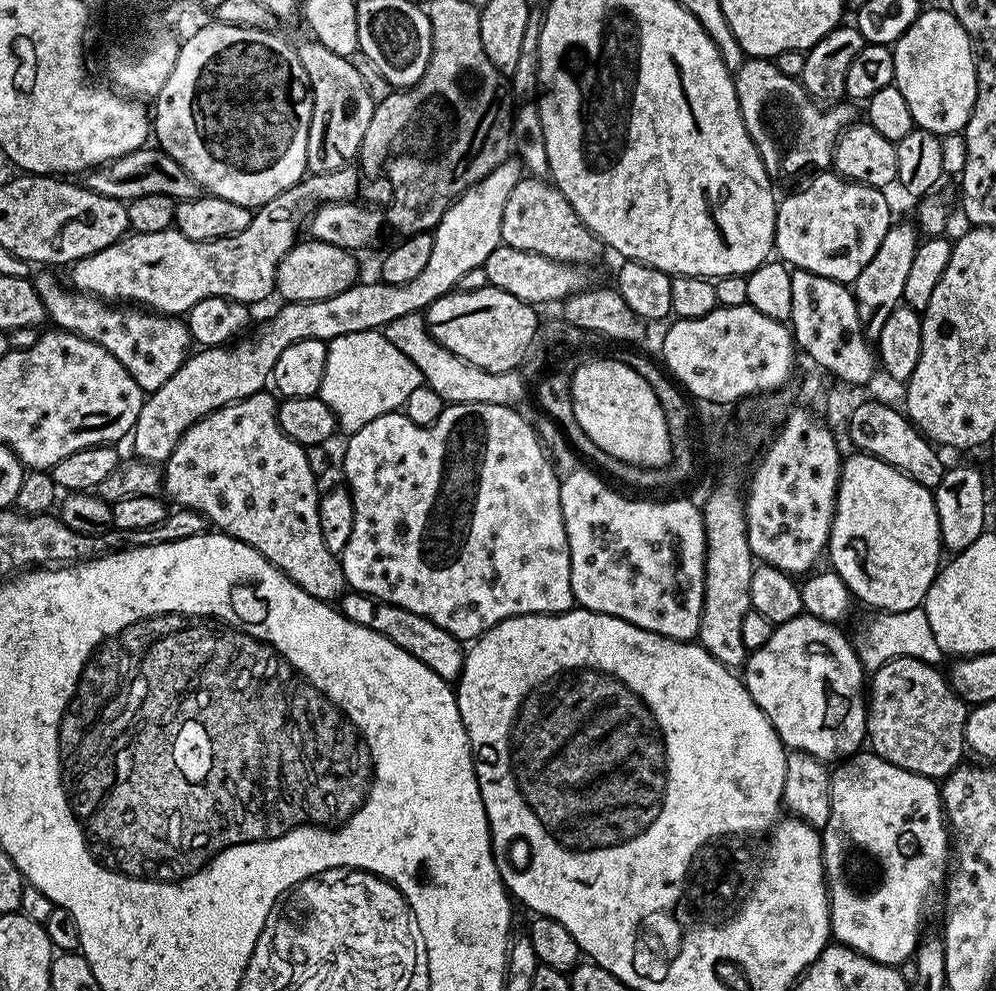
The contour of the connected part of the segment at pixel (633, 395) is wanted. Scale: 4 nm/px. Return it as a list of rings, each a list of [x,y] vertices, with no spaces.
[[[592,360],[584,364],[576,373],[571,373],[572,405],[574,418],[582,430],[606,454],[618,458],[627,464],[634,464],[638,468],[660,470],[671,461],[672,435],[668,429],[668,419],[654,394],[654,390],[646,382],[642,374],[636,372],[631,363],[623,364],[620,360]]]

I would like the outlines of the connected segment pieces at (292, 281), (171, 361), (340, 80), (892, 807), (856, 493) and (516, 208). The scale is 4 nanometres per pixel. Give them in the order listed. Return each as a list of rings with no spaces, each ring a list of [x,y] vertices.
[[[313,238],[301,239],[293,244],[282,258],[282,262],[276,268],[276,292],[284,295],[283,299],[288,302],[314,302],[315,300],[325,300],[334,298],[334,294],[342,294],[342,290],[352,287],[357,283],[356,260],[357,258],[351,251],[345,248],[331,245],[328,242],[318,241]]]
[[[40,270],[34,276],[34,285],[38,298],[42,300],[42,306],[49,321],[53,320],[57,329],[66,332],[75,332],[76,335],[102,346],[138,382],[145,394],[157,392],[178,370],[184,365],[184,361],[190,355],[190,347],[193,343],[188,325],[179,315],[161,314],[151,310],[141,310],[136,306],[109,306],[105,301],[83,292],[77,292],[71,287],[56,284],[51,276],[51,271]]]
[[[315,38],[307,39],[295,45],[312,88],[312,121],[306,162],[309,173],[333,172],[349,167],[359,157],[360,143],[366,138],[374,101],[370,98],[370,90],[366,90],[366,82],[362,82],[362,74],[354,70],[349,57],[334,54],[334,50],[322,46]]]
[[[871,750],[853,754],[843,762],[835,765],[831,773],[832,801],[830,802],[830,814],[828,820],[822,826],[822,843],[824,846],[824,883],[828,893],[828,913],[832,923],[831,939],[838,944],[845,944],[847,948],[853,948],[866,958],[874,962],[882,962],[893,966],[903,965],[903,960],[911,961],[916,955],[916,945],[922,939],[920,923],[924,920],[924,903],[943,889],[946,877],[950,871],[950,829],[946,823],[944,804],[940,800],[940,784],[935,779],[920,776],[910,770],[900,769],[882,757],[878,757]]]
[[[856,452],[840,465],[840,481],[836,491],[836,513],[826,549],[827,559],[832,559],[831,571],[842,578],[849,592],[857,601],[869,604],[872,610],[901,612],[921,607],[927,598],[927,591],[936,580],[942,568],[940,562],[942,545],[938,510],[933,489],[914,482],[905,472],[868,456]]]
[[[531,174],[525,175],[510,193],[506,210],[502,210],[500,239],[512,248],[542,254],[563,264],[589,266],[602,251],[599,238],[584,225],[582,218],[578,218],[574,206],[570,206],[559,188],[547,179]]]

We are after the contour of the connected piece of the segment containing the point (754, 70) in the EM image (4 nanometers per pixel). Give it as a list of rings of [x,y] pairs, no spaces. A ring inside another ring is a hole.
[[[768,58],[745,59],[734,79],[742,122],[769,176],[777,181],[796,180],[799,176],[807,177],[832,168],[836,139],[854,120],[847,103],[825,106],[814,100],[799,80],[782,74]]]

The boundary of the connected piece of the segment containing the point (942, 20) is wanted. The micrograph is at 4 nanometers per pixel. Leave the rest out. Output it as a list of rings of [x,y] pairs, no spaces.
[[[932,8],[921,11],[920,17],[913,22],[898,38],[892,48],[894,54],[895,85],[902,90],[902,98],[906,98],[906,106],[910,106],[910,114],[915,127],[925,128],[935,136],[943,137],[952,133],[963,133],[972,107],[976,101],[976,57],[972,46],[972,39],[958,22],[958,18],[951,11]]]

